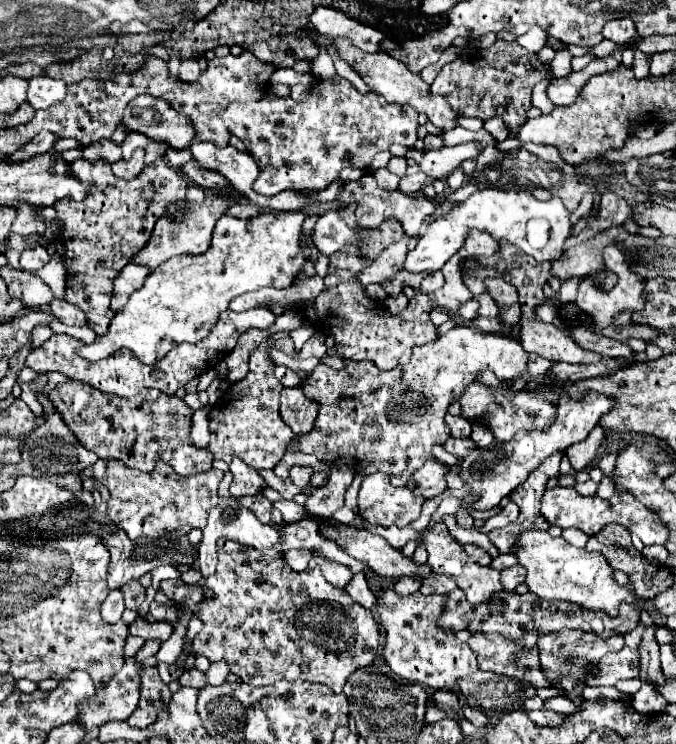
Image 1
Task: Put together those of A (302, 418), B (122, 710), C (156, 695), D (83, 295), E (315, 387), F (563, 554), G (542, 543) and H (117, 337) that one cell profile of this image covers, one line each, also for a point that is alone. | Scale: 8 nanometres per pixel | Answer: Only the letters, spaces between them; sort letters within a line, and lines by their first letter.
A
B
C
D
E
F G
H

